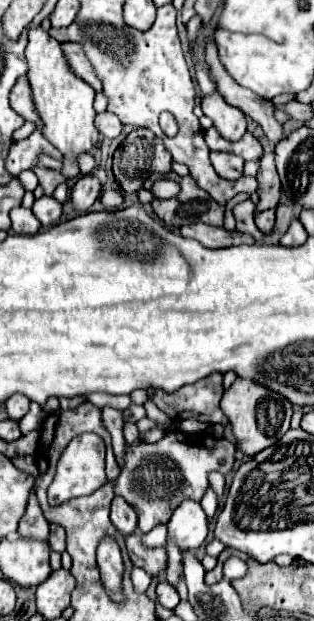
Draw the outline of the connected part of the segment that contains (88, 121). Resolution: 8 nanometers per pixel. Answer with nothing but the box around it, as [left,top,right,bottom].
[25,26,99,178]

